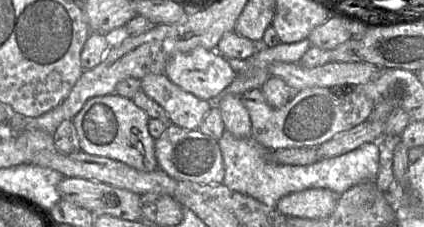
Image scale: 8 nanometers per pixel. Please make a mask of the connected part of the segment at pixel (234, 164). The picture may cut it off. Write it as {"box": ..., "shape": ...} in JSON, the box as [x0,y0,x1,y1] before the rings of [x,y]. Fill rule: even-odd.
{"box":[218,130,380,208],"shape":[[[227,130],[218,142],[225,170],[223,184],[230,190],[253,197],[271,208],[276,208],[282,197],[307,189],[329,189],[341,195],[361,182],[375,181],[379,170],[380,153],[377,142],[364,143],[342,155],[322,158],[308,165],[274,163],[268,159],[261,144],[252,137],[237,138]]]}

